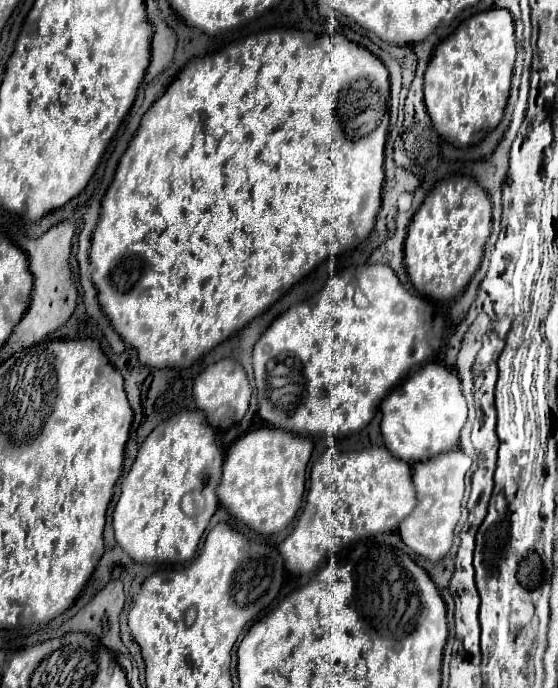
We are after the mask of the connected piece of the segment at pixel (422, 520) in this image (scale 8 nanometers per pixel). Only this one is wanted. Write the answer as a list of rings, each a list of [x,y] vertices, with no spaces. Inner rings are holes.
[[[460,449],[440,453],[436,457],[430,457],[426,461],[416,463],[414,467],[414,485],[416,485],[416,497],[418,503],[414,511],[400,521],[398,533],[402,541],[416,551],[420,557],[430,561],[440,561],[452,547],[454,541],[454,527],[462,513],[462,499],[466,491],[466,473],[472,465],[472,459],[462,453]]]

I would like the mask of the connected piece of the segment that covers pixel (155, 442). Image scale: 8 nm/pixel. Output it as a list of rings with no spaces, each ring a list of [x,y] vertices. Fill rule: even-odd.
[[[182,411],[160,423],[140,445],[114,509],[116,541],[134,561],[186,563],[194,557],[200,537],[218,509],[216,487],[224,455],[214,441],[216,435],[206,425],[204,413]]]

